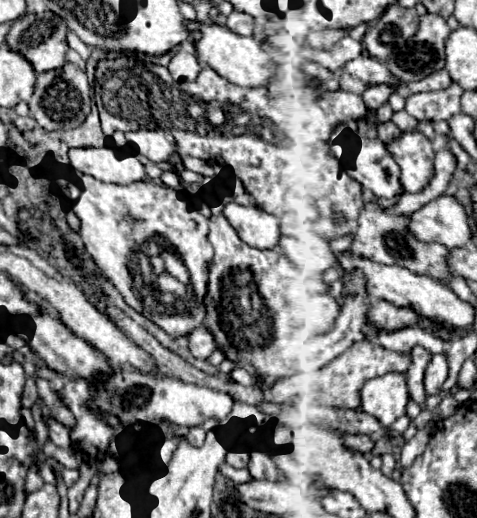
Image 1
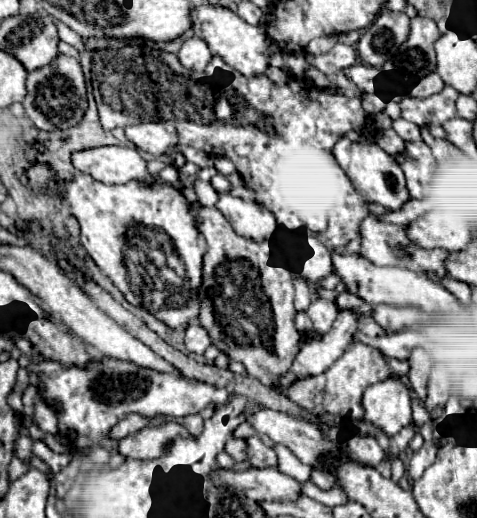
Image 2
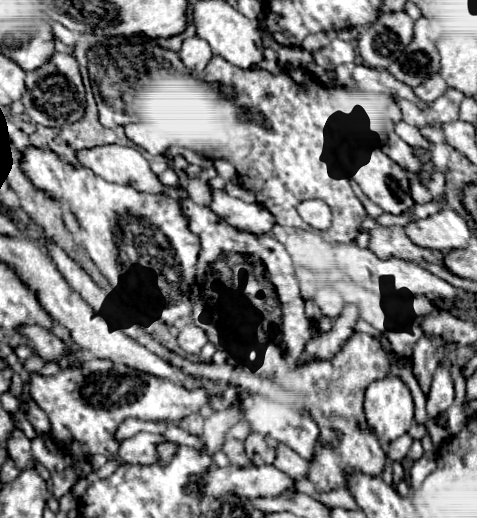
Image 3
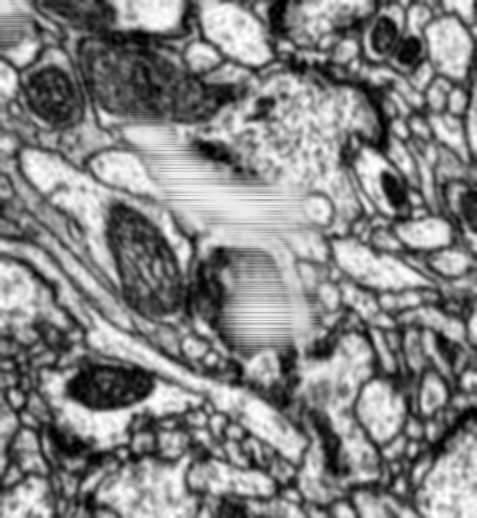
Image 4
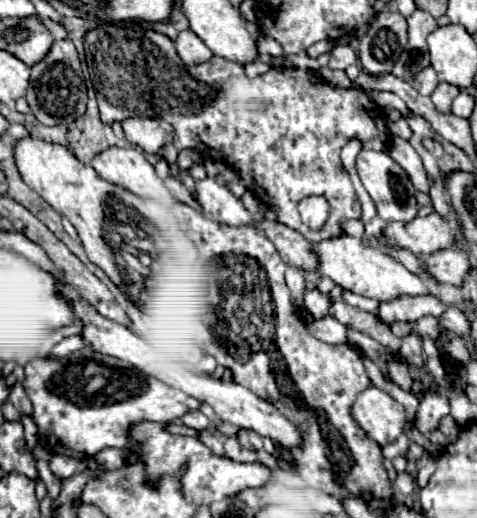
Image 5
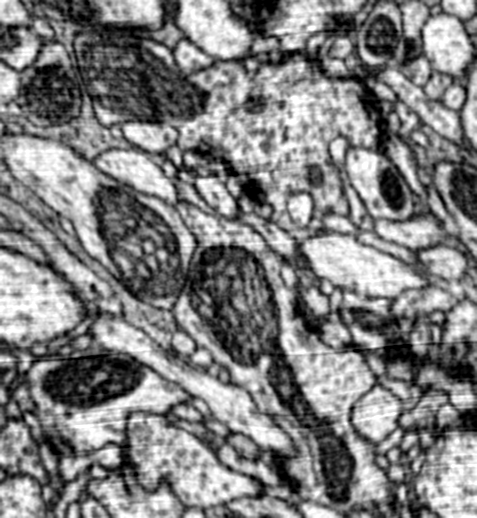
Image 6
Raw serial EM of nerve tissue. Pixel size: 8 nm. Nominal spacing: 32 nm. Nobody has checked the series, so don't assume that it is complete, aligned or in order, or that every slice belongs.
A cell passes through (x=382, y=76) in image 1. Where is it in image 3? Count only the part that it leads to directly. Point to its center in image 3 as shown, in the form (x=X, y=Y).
(x=371, y=81)

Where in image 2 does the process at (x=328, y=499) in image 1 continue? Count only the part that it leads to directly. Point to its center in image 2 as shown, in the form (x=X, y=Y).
(x=353, y=513)

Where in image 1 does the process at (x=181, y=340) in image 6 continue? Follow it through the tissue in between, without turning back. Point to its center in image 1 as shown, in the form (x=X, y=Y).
(x=202, y=346)

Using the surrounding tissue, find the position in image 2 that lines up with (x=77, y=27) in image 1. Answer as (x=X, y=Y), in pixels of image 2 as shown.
(x=73, y=22)

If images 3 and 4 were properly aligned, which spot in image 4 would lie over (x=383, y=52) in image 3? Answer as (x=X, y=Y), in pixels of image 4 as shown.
(x=382, y=45)

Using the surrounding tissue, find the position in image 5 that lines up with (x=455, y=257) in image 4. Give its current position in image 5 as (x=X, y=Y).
(x=458, y=260)

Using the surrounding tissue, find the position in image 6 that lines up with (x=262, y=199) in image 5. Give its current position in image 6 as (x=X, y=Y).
(x=255, y=197)

